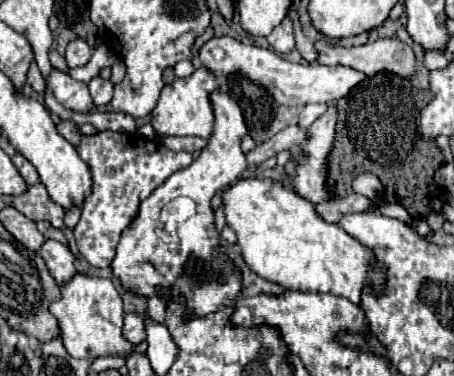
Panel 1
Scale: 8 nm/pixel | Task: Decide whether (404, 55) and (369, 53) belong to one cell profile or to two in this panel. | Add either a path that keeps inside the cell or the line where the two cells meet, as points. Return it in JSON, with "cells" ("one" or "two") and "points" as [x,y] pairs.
{"cells":"one","points":[[387,58]]}

